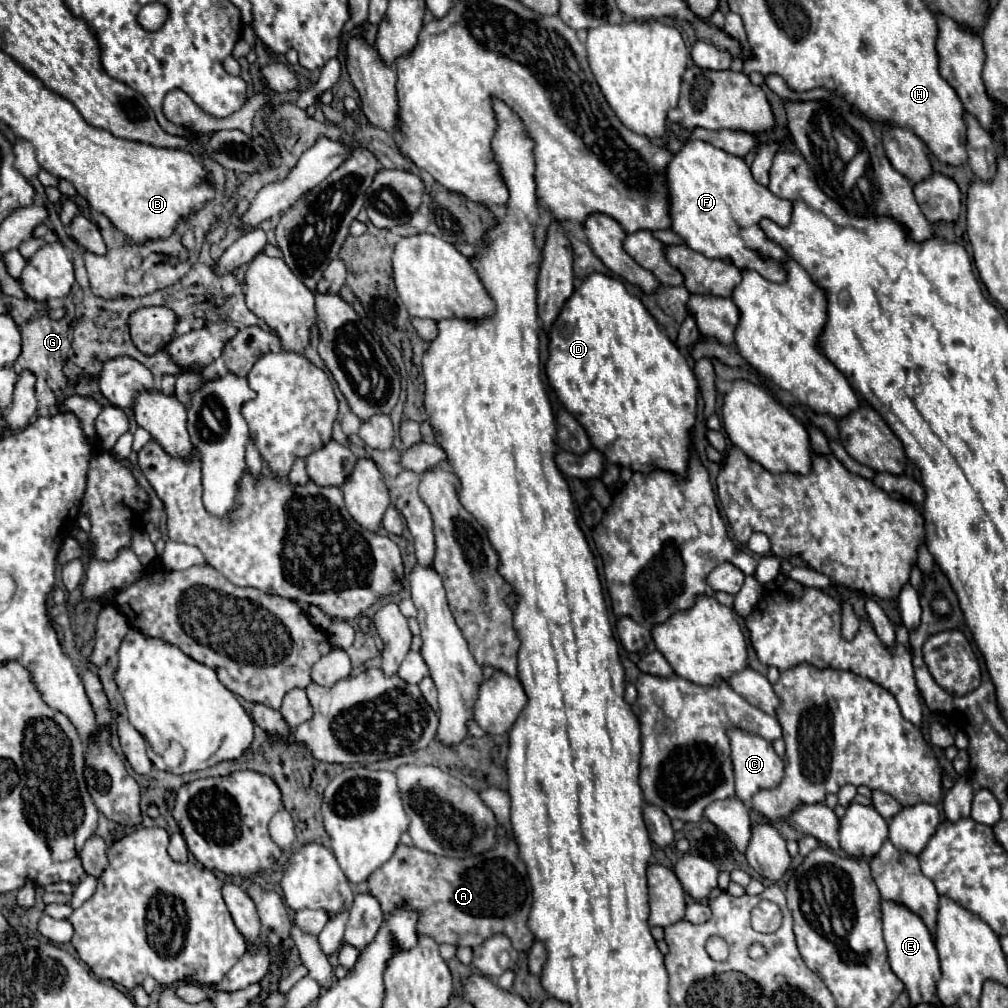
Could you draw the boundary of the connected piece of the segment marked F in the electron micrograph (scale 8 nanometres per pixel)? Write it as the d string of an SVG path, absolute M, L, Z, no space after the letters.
M672 135L668 137L664 149L672 155L672 159L666 165L666 187L670 193L670 221L672 221L670 229L682 237L684 245L712 259L728 259L738 269L754 269L770 281L776 281L776 283L786 281L786 271L782 267L786 253L764 235L758 223L762 217L768 217L776 221L778 225L786 227L790 223L792 203L786 199L774 197L774 193L770 193L768 187L762 187L760 183L756 183L750 173L750 167L744 163L742 157L730 155L706 141L690 139L682 143L678 135Z

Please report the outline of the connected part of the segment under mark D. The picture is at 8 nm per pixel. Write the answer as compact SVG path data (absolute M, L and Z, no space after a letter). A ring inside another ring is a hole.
M602 273L584 277L552 323L548 339L546 377L550 387L562 405L582 423L592 445L602 451L610 463L642 473L654 469L686 473L686 457L690 457L692 443L690 433L696 423L698 381L686 357L658 327L642 301L628 293L620 279Z

